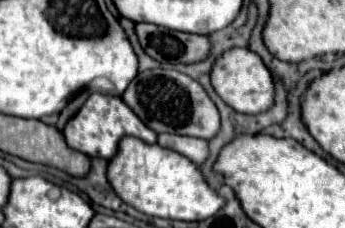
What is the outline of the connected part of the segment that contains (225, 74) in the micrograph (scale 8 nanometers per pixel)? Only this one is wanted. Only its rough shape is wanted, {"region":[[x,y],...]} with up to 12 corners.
{"region":[[251,49],[225,51],[211,83],[235,111],[275,103],[273,77]]}

